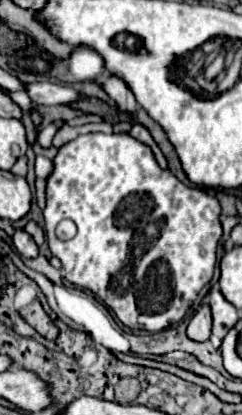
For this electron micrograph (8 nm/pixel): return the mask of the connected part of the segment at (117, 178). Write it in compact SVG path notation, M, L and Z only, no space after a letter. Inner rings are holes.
M90 133L90 135L80 135L76 139L72 139L70 143L62 145L54 157L54 171L50 173L48 181L46 181L46 209L44 209L44 221L46 221L46 241L50 245L52 255L56 255L62 261L64 267L64 279L68 283L72 283L74 287L82 287L92 291L110 311L114 311L116 319L122 321L128 329L132 331L150 331L150 333L158 333L162 329L168 329L170 325L178 323L186 311L190 309L190 305L194 303L194 299L198 297L200 289L212 279L214 273L214 263L216 263L216 245L218 239L222 237L222 225L220 225L220 203L216 197L208 195L204 189L200 187L188 187L182 181L176 179L176 175L166 167L162 169L154 157L154 151L144 145L142 141L134 139L128 133ZM62 219L72 219L78 227L78 233L74 239L70 241L60 241L56 237L56 225Z

